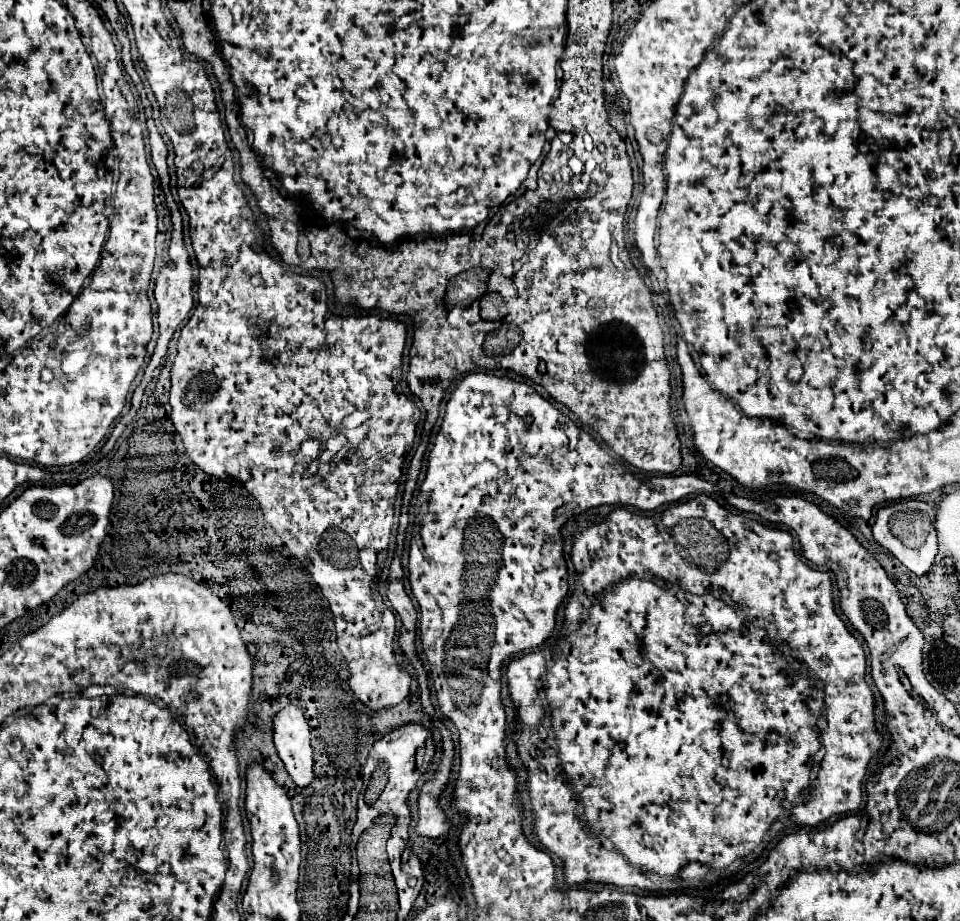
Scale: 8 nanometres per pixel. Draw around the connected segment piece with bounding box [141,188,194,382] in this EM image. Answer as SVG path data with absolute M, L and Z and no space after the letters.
M170 188L166 190L166 202L168 202L168 208L172 212L172 224L174 224L174 230L172 230L172 244L170 244L170 262L166 268L162 268L160 276L156 278L156 286L154 286L154 296L156 296L156 304L158 304L158 324L160 324L160 336L158 336L158 342L156 342L156 350L152 354L148 366L144 371L144 378L141 382L146 382L148 378L152 378L155 369L160 365L164 354L166 354L166 346L168 342L172 340L176 328L182 324L182 320L188 316L190 308L194 306L194 300L192 300L192 268L190 268L190 258L188 258L188 252L184 248L184 234L182 234L182 216L180 216L180 209L176 204L172 194L170 194Z

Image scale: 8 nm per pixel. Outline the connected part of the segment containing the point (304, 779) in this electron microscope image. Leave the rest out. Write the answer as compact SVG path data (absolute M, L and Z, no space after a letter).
M298 706L282 708L274 718L274 744L294 784L306 788L314 780L314 760L310 728Z

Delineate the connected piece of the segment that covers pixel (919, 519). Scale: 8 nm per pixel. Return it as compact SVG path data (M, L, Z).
M902 500L892 506L884 506L876 514L876 522L872 526L874 540L890 550L910 572L922 576L930 570L936 554L936 530L934 530L934 508L922 500Z

